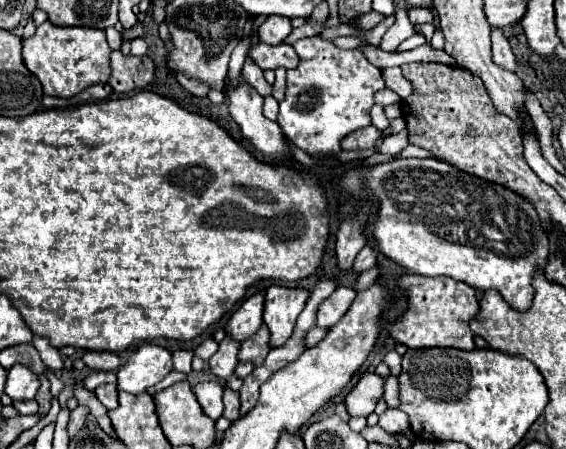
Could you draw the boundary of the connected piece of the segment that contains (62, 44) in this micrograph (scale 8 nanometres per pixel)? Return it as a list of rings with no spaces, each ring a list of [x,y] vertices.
[[[50,21],[36,27],[36,33],[24,41],[24,65],[42,83],[44,95],[70,99],[94,83],[104,83],[110,77],[110,47],[102,29],[90,27],[56,27]]]

